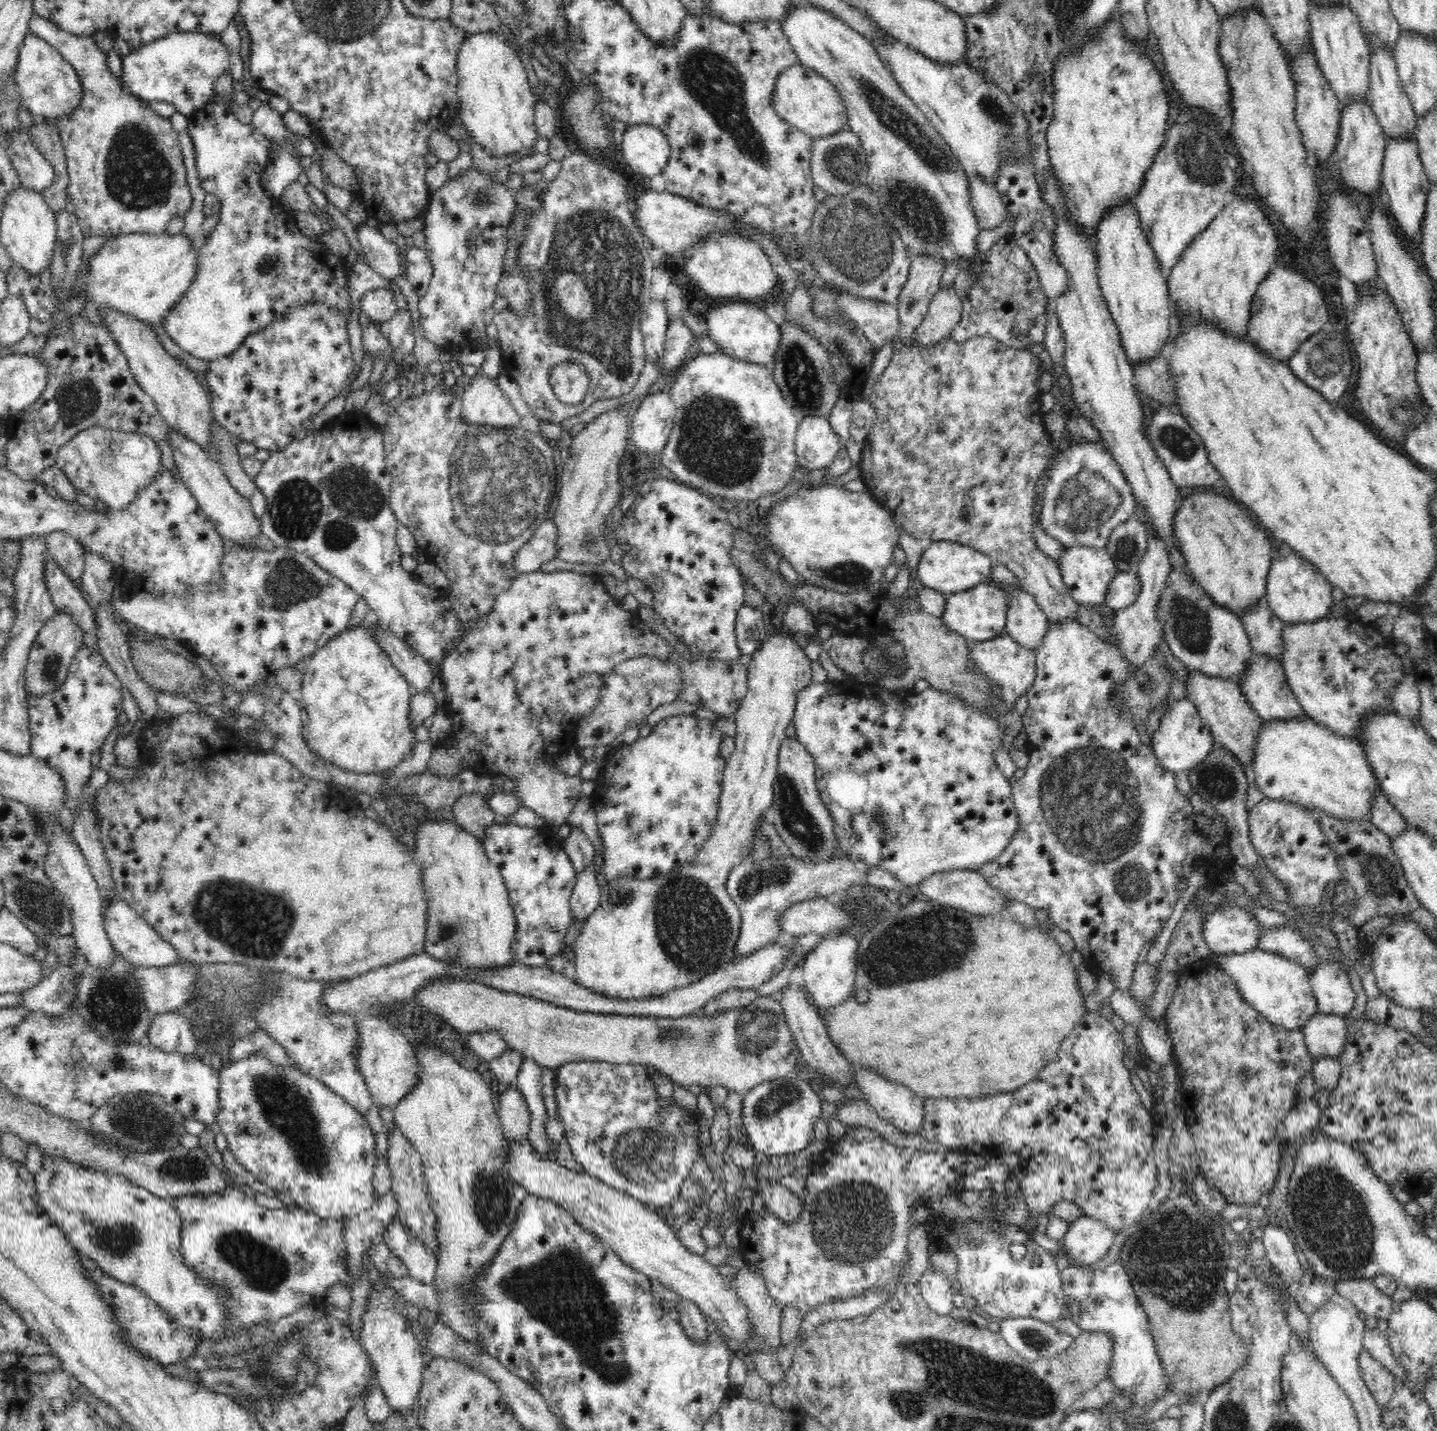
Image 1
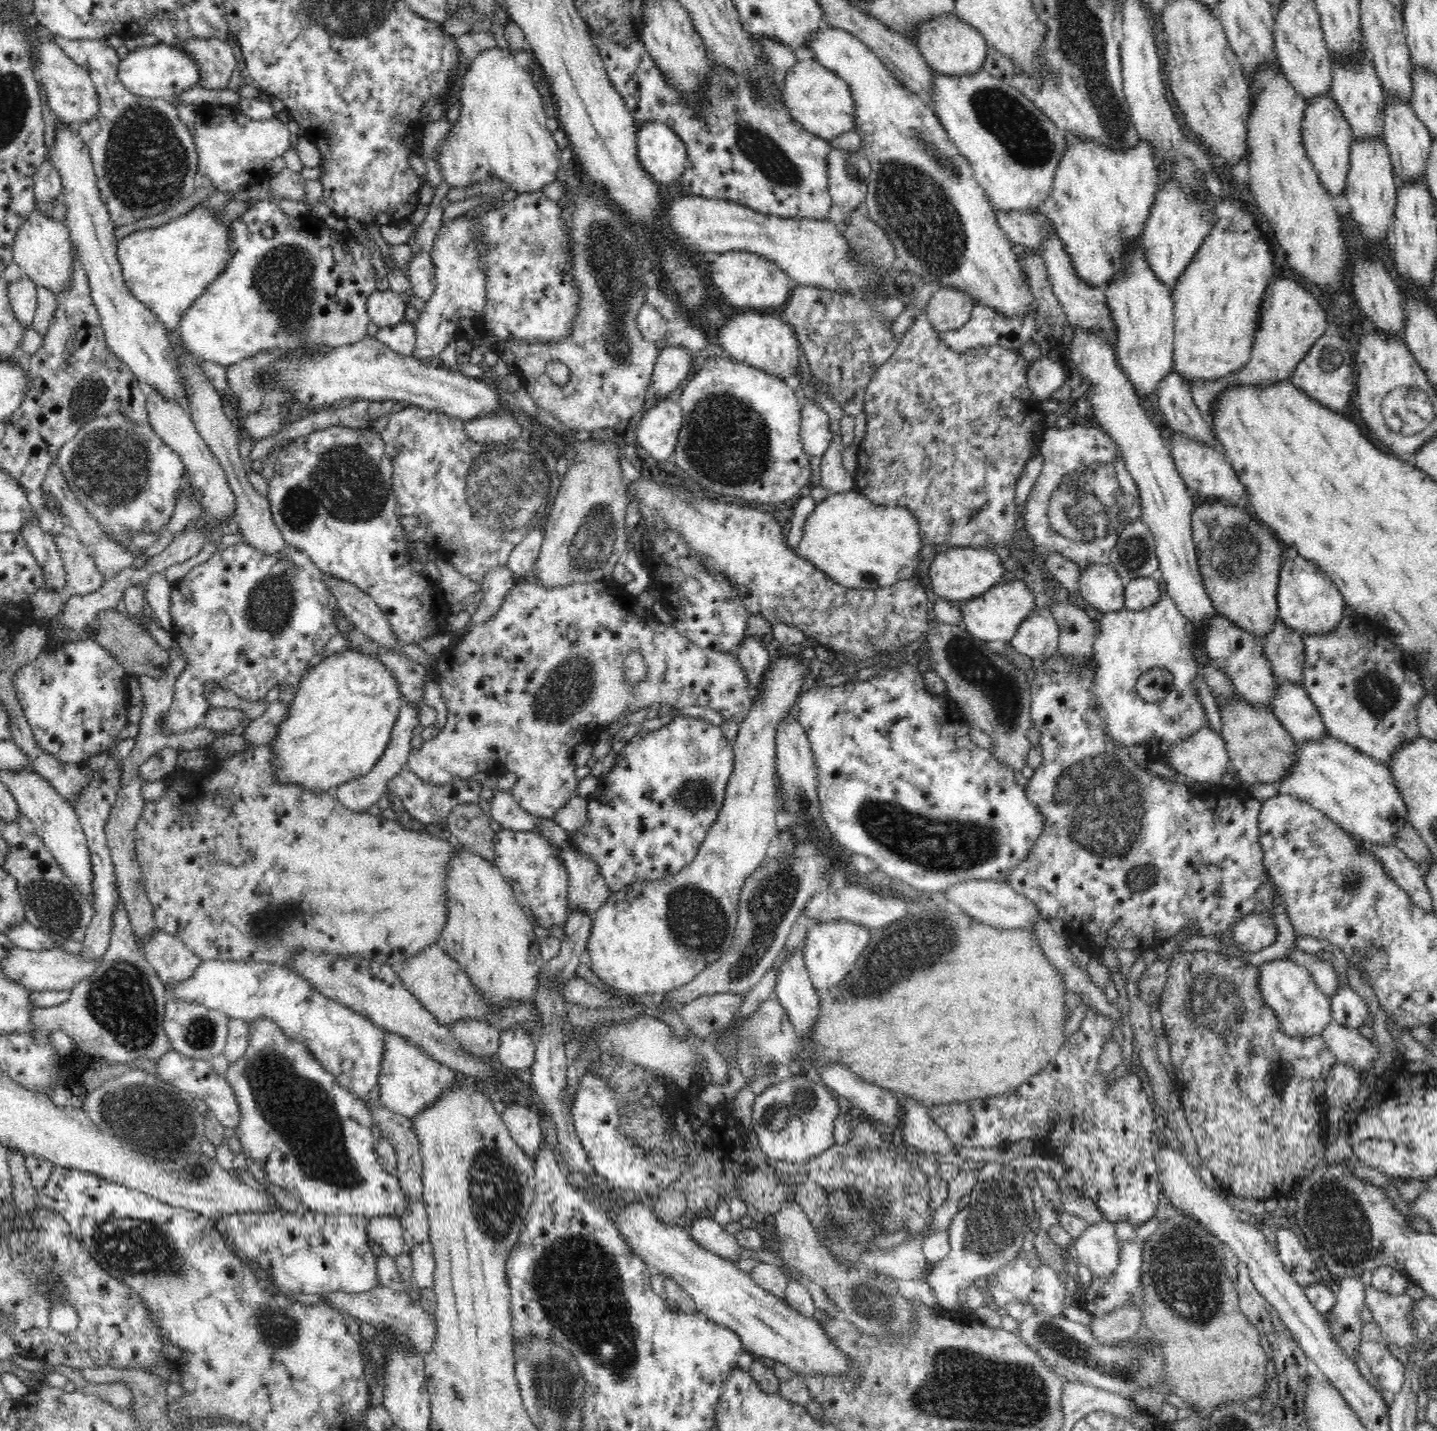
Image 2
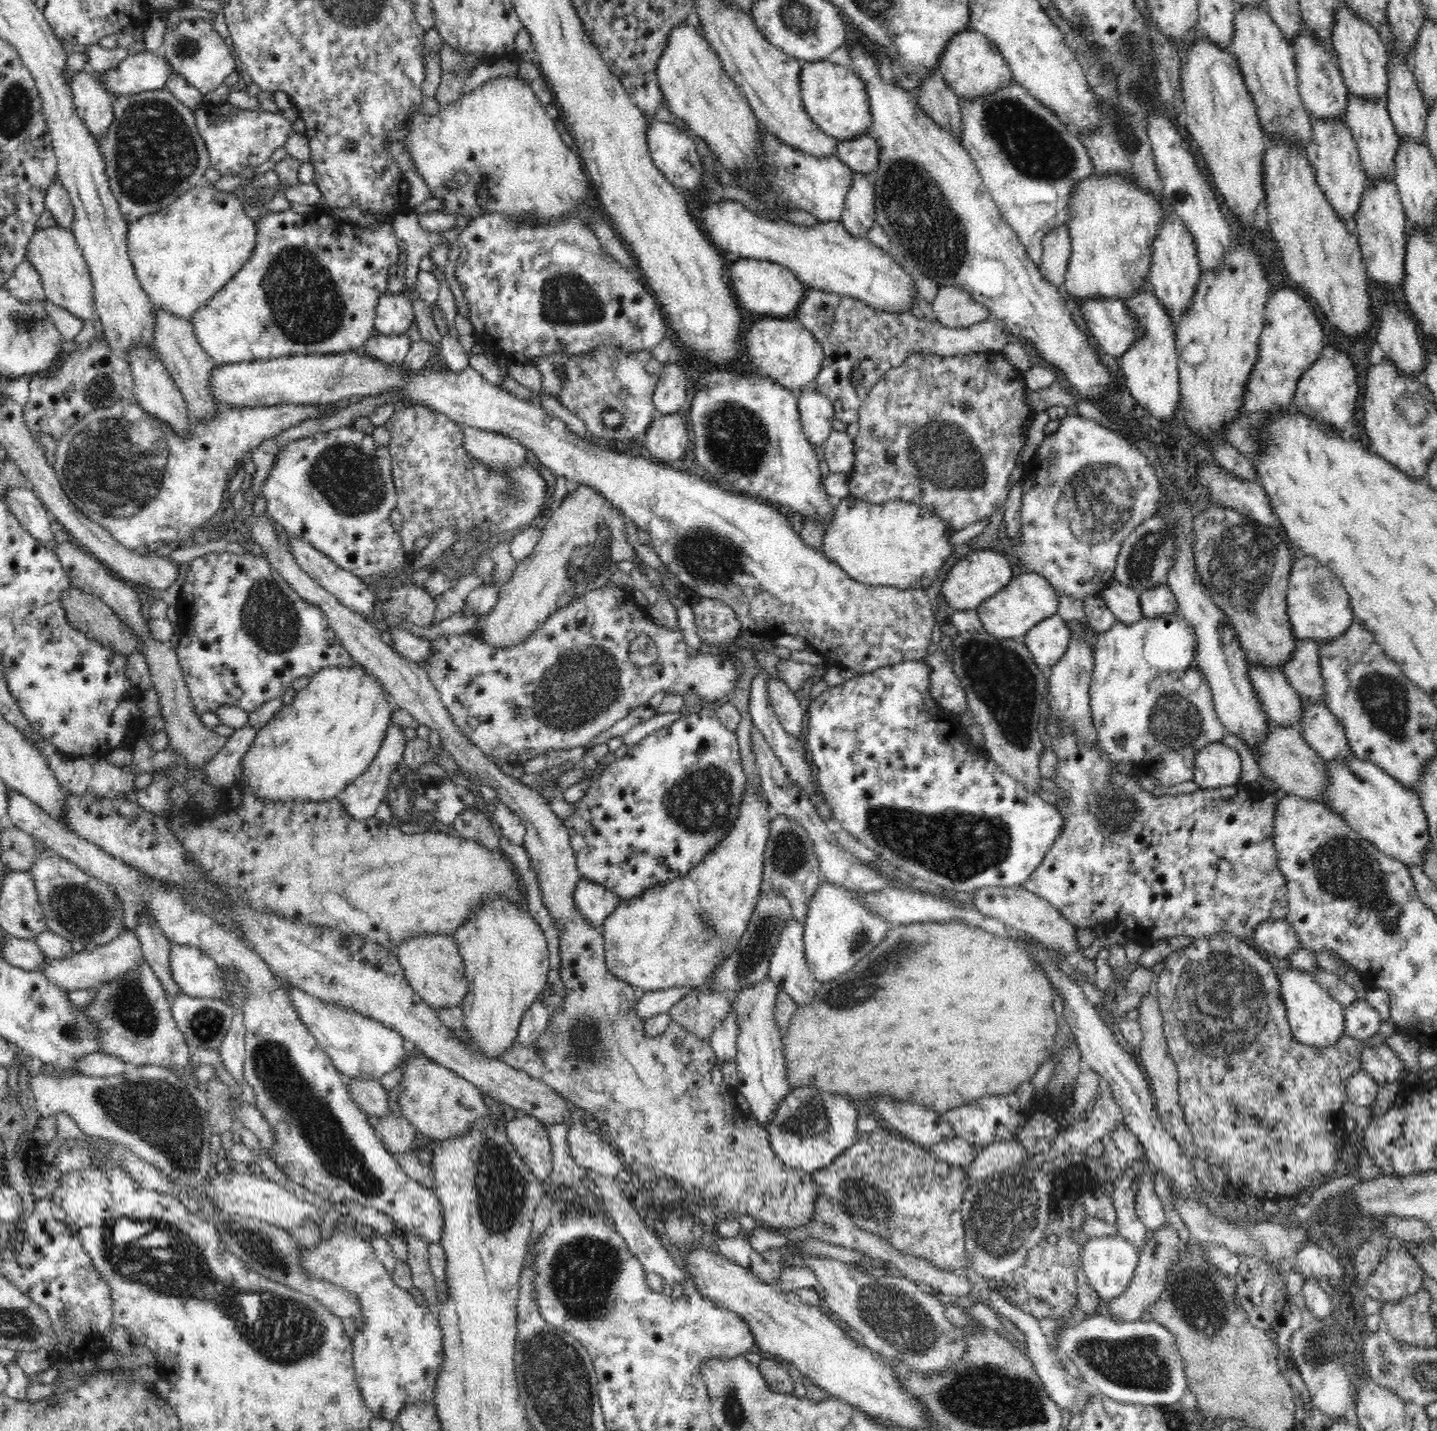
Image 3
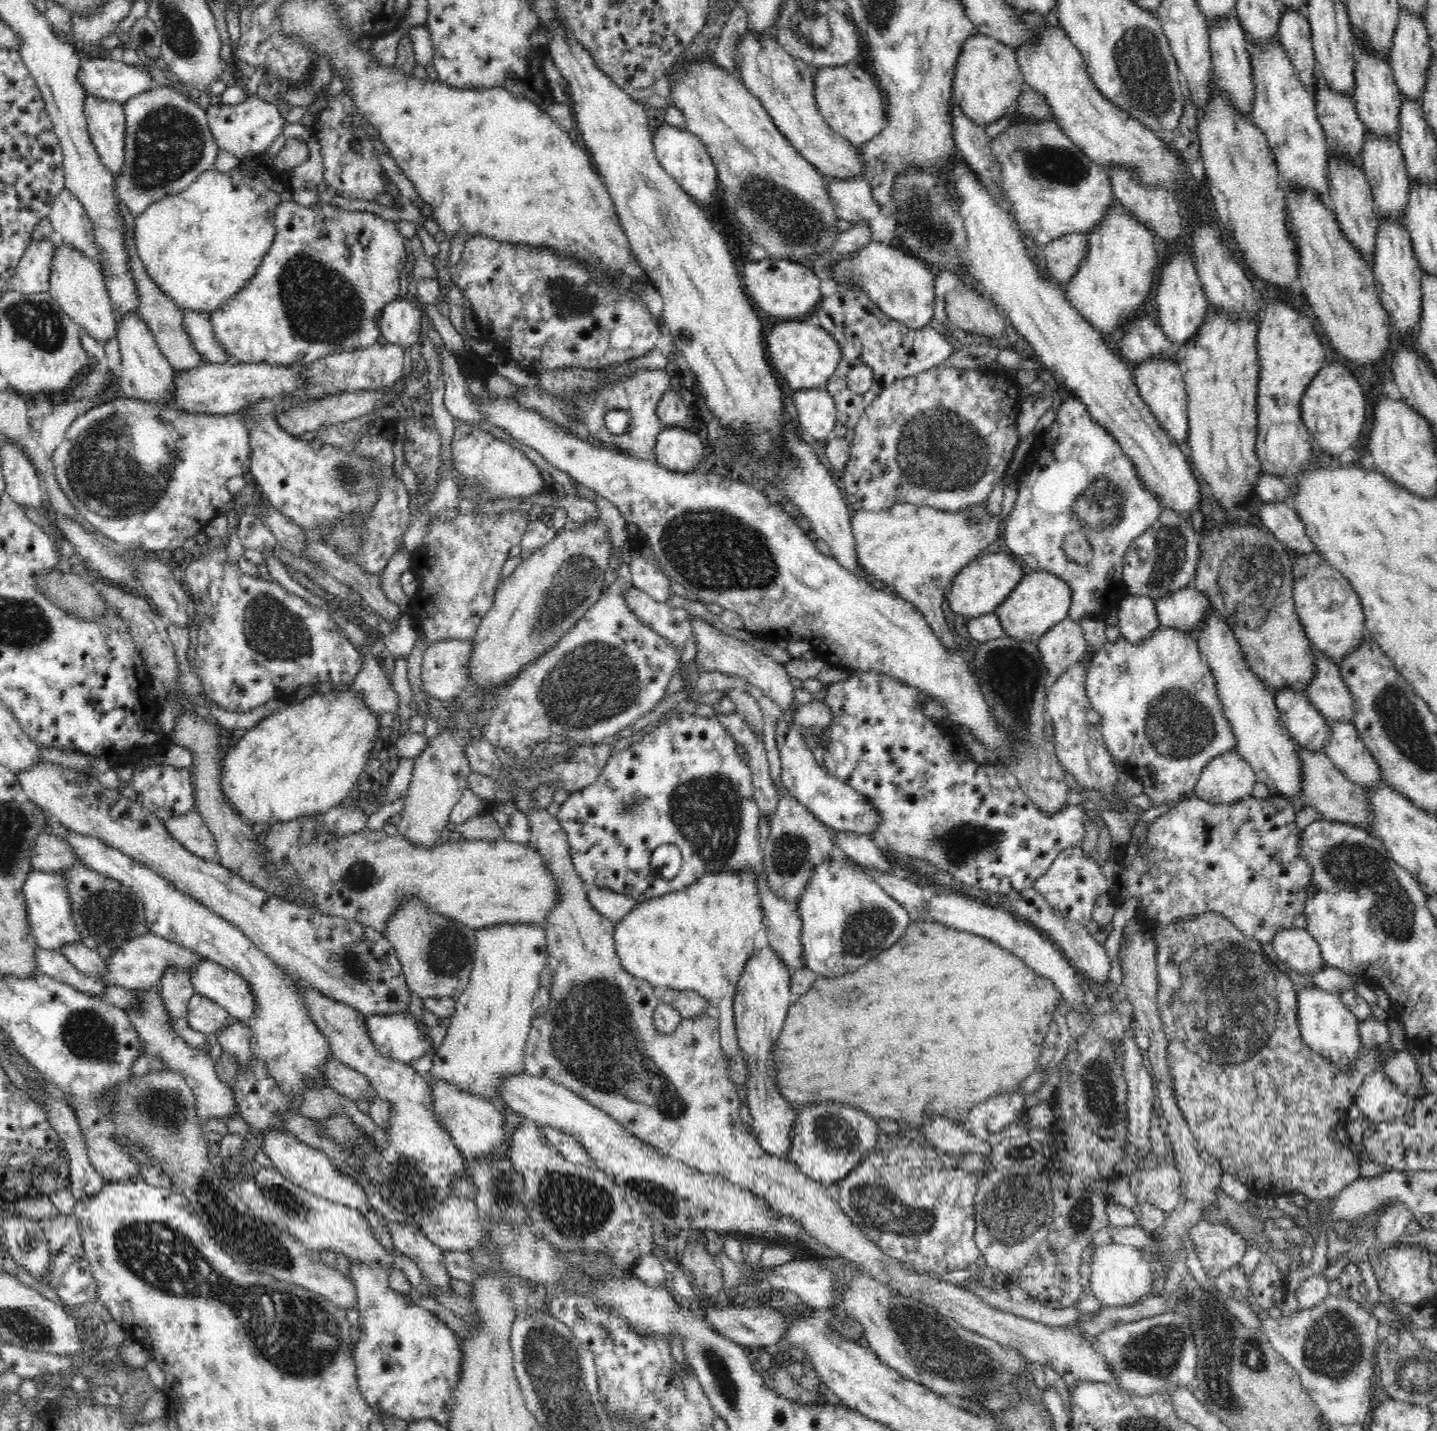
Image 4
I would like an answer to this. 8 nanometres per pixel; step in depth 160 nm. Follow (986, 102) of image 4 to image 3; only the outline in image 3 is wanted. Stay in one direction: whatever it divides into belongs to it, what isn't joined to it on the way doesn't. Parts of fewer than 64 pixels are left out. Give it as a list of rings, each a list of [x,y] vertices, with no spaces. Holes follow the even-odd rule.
[[[966,29],[950,38],[939,58],[937,68],[946,84],[962,99],[970,100],[986,93],[989,95],[1014,81],[1013,73],[998,47],[974,30]]]

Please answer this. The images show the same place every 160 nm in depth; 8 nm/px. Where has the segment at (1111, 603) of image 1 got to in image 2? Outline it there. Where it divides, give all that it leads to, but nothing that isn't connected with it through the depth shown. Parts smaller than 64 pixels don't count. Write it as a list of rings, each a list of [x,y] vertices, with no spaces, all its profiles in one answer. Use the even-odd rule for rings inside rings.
[[[1155,576],[1135,578],[1125,585],[1123,606],[1126,609],[1147,609],[1160,599],[1161,590]]]

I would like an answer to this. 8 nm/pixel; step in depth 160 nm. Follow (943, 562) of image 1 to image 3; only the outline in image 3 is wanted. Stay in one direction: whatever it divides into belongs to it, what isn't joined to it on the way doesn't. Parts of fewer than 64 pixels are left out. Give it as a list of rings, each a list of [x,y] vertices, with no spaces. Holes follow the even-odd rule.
[[[974,549],[967,556],[959,558],[946,572],[944,580],[941,581],[940,592],[948,606],[956,611],[975,610],[989,596],[1002,590],[1013,579],[1012,565],[1014,558],[1007,554],[997,553],[992,549]]]

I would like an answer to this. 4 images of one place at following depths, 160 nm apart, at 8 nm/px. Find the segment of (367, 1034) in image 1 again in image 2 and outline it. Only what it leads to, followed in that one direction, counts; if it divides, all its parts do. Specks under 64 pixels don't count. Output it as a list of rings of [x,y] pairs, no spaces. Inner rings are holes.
[[[386,1030],[384,1034],[385,1043],[377,1084],[379,1102],[388,1110],[411,1119],[423,1108],[431,1105],[442,1094],[442,1091],[460,1081],[458,1072],[436,1062],[406,1037]]]

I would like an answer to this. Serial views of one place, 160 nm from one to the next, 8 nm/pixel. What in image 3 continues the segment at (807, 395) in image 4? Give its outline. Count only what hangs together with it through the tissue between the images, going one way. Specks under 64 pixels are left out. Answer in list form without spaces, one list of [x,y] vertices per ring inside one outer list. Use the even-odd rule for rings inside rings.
[[[805,388],[798,399],[803,433],[814,447],[821,447],[833,430],[834,407],[815,389]]]

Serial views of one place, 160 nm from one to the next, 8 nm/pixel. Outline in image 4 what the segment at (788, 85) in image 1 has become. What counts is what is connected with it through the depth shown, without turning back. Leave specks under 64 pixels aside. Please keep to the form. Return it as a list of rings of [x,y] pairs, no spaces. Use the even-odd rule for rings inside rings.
[[[858,64],[814,68],[815,101],[820,114],[834,133],[858,146],[872,140],[886,125],[883,91]]]

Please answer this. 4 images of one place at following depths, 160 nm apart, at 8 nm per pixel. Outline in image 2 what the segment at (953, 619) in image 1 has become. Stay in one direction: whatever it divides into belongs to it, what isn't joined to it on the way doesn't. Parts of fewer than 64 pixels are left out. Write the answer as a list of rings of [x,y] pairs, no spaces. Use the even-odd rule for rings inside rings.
[[[1016,579],[995,584],[980,596],[962,601],[959,605],[963,616],[962,626],[972,636],[988,642],[1010,643],[1018,630],[1018,625],[1032,612],[1036,603],[1032,590],[1024,581]]]

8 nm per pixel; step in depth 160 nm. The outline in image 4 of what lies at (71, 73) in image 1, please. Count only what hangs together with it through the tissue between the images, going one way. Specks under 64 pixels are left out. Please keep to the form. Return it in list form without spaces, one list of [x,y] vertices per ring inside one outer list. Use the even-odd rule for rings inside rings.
[[[86,95],[85,115],[90,138],[100,159],[116,180],[122,174],[122,167],[125,163],[124,104]]]

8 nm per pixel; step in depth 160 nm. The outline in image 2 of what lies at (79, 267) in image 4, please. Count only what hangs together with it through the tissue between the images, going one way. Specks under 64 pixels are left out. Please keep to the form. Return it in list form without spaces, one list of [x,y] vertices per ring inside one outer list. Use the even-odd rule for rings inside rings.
[[[34,209],[26,222],[14,235],[13,260],[19,264],[23,274],[32,278],[35,284],[44,286],[54,294],[63,291],[68,285],[73,270],[74,247],[68,227],[44,213]]]

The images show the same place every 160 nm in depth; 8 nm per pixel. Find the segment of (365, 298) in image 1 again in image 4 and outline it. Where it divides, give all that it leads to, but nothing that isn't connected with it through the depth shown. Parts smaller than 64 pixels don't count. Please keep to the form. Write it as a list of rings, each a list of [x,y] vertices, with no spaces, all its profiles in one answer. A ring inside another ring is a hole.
[[[398,297],[386,304],[377,321],[387,342],[410,348],[413,343],[419,342],[422,315],[421,307]]]

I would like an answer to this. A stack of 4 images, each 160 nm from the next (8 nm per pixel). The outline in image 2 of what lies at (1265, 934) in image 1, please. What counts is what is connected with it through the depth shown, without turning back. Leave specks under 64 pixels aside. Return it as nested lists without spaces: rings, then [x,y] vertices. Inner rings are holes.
[[[1297,947],[1291,952],[1289,958],[1296,964],[1308,969],[1320,992],[1329,998],[1334,998],[1338,994],[1336,993],[1336,989],[1339,987],[1338,977],[1328,960],[1320,959],[1318,955],[1302,951]]]

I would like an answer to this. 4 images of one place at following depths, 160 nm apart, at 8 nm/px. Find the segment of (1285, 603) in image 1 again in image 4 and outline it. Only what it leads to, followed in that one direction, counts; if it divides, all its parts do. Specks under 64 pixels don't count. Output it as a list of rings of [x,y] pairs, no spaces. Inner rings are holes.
[[[1316,552],[1300,554],[1296,563],[1293,564],[1293,575],[1295,611],[1304,627],[1307,638],[1313,644],[1314,651],[1325,654],[1336,664],[1341,663],[1363,641],[1363,632],[1366,629],[1365,614],[1358,594],[1351,587],[1350,581],[1338,570],[1332,568],[1327,563],[1326,558]]]

